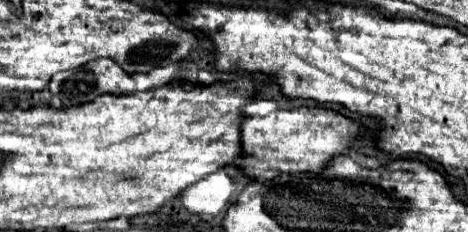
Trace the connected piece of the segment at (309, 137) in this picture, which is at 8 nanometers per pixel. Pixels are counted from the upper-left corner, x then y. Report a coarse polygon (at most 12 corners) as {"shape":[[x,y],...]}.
{"shape":[[323,107],[243,117],[255,181],[321,171],[361,131]]}

